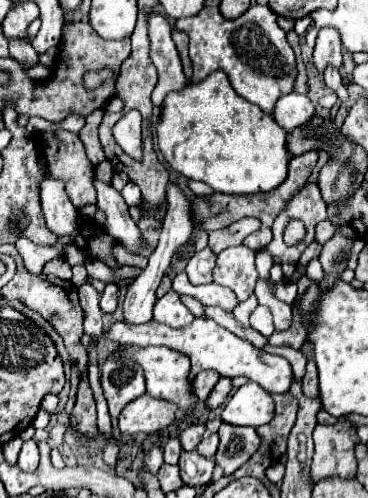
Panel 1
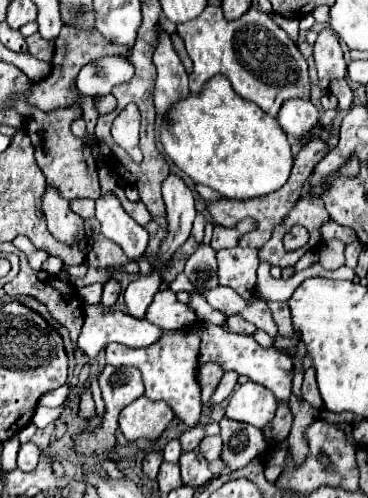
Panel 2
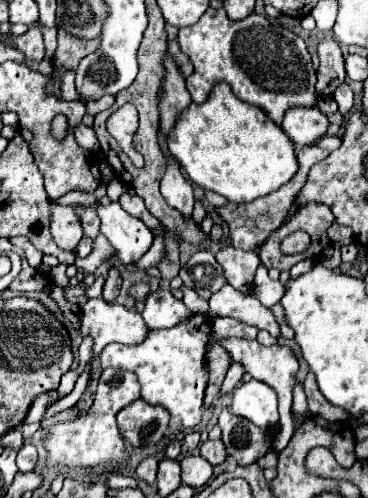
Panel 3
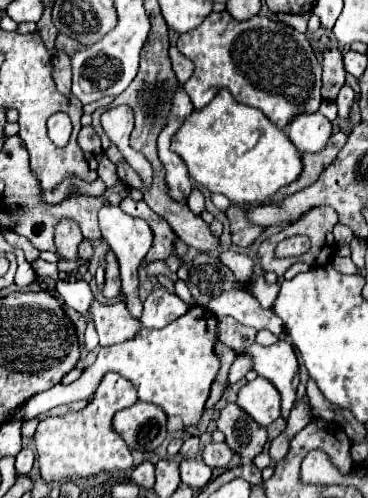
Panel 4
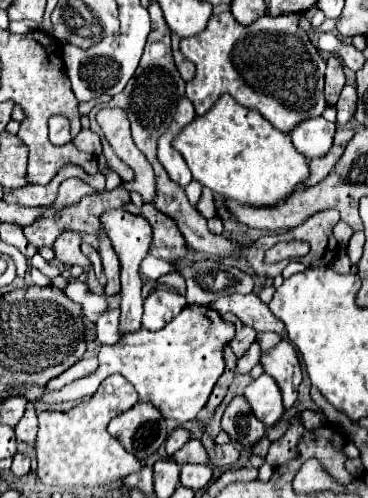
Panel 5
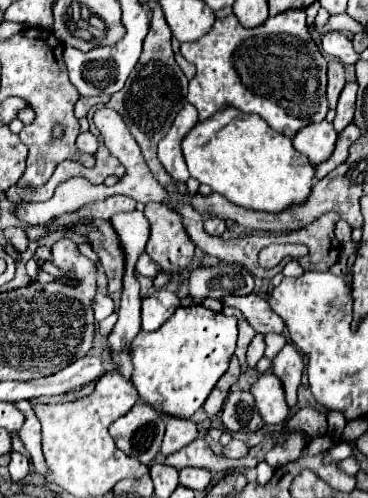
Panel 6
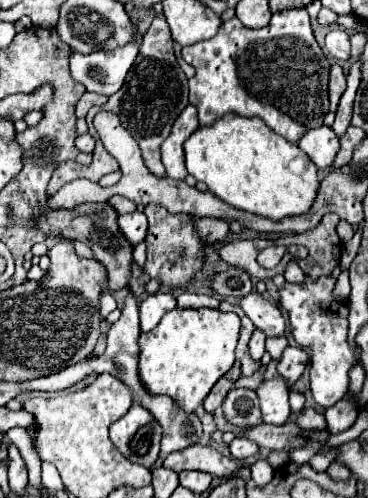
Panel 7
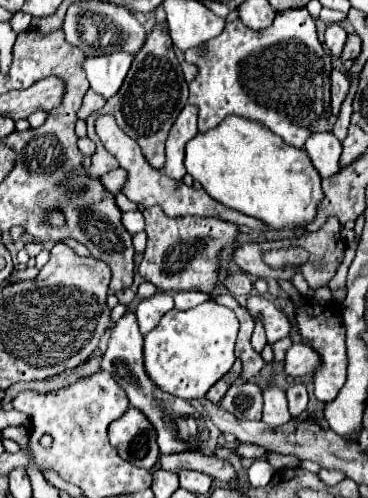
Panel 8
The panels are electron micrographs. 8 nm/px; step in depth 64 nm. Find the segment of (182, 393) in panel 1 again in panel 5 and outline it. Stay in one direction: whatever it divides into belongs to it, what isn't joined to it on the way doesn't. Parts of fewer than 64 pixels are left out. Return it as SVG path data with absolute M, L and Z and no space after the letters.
M186 306L170 324L162 330L150 332L140 328L134 334L124 336L118 344L102 346L98 352L100 366L94 374L76 380L62 390L48 392L42 396L44 402L64 402L64 400L80 400L96 392L98 384L118 372L128 382L134 384L136 392L140 394L140 402L154 404L164 418L174 418L178 422L194 420L200 408L206 404L216 380L222 376L226 362L224 362L224 348L230 344L234 336L234 324L224 320L216 310L202 308L202 306Z

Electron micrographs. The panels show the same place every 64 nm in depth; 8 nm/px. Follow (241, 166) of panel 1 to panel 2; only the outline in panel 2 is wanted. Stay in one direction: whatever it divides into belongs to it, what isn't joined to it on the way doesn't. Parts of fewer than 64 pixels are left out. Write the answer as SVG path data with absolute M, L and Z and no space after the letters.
M214 76L204 86L204 92L196 96L188 96L186 100L182 100L182 104L174 104L172 112L168 114L168 120L162 124L162 146L166 156L170 156L172 162L184 174L188 174L196 184L210 186L212 190L220 192L224 198L230 200L250 200L256 196L266 196L270 192L276 192L286 184L294 166L294 154L288 136L294 142L302 142L318 124L320 124L318 108L308 100L284 102L284 108L280 110L276 122L272 116L264 114L256 104L238 98L224 76Z

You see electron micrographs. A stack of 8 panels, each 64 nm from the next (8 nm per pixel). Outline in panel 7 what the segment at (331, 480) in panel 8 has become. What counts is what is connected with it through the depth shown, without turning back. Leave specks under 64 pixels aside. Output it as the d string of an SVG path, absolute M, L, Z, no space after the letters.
M330 464L330 468L326 470L328 472L328 476L332 478L332 480L348 480L352 474L348 472L348 468L344 468L342 464Z

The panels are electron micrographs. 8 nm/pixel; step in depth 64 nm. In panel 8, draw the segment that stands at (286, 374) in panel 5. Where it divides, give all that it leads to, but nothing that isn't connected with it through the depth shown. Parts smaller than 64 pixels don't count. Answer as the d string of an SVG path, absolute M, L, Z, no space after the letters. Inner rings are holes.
M304 342L292 344L292 348L286 352L286 372L290 376L304 376L314 374L314 370L320 368L320 354ZM294 384L286 390L286 396L288 396L288 406L290 406L290 414L292 418L296 418L298 414L302 414L306 410L306 404L308 404L308 392L306 392L306 386L304 384Z

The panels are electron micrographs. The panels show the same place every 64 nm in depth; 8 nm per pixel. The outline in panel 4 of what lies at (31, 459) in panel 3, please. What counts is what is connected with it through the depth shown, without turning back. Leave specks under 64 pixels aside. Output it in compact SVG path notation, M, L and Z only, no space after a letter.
M22 448L16 456L16 474L26 476L32 470L34 464L34 452L30 448Z

